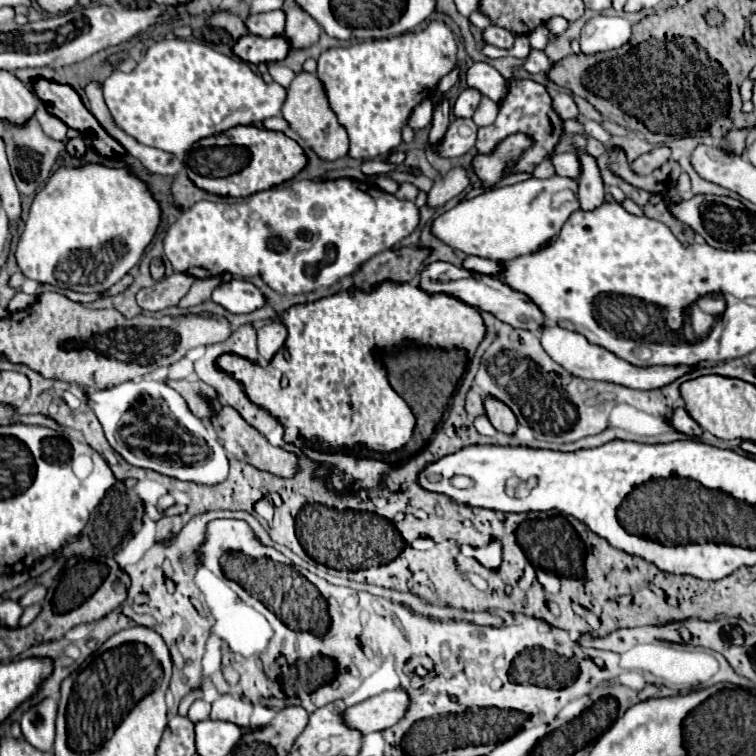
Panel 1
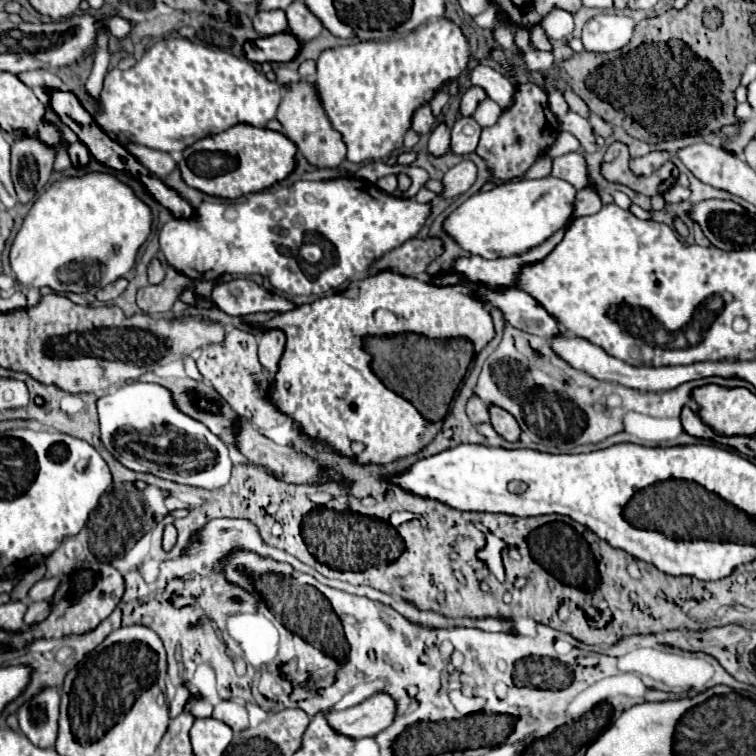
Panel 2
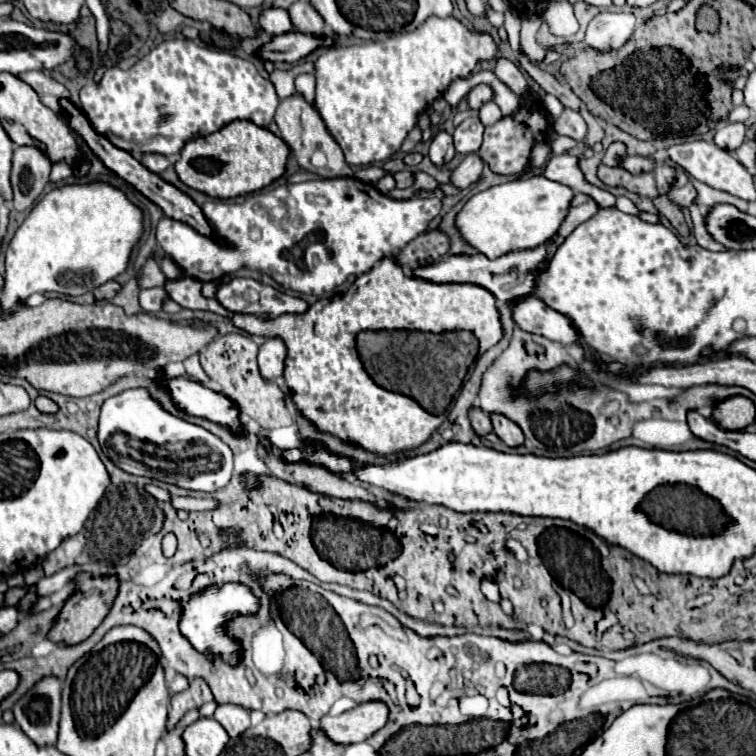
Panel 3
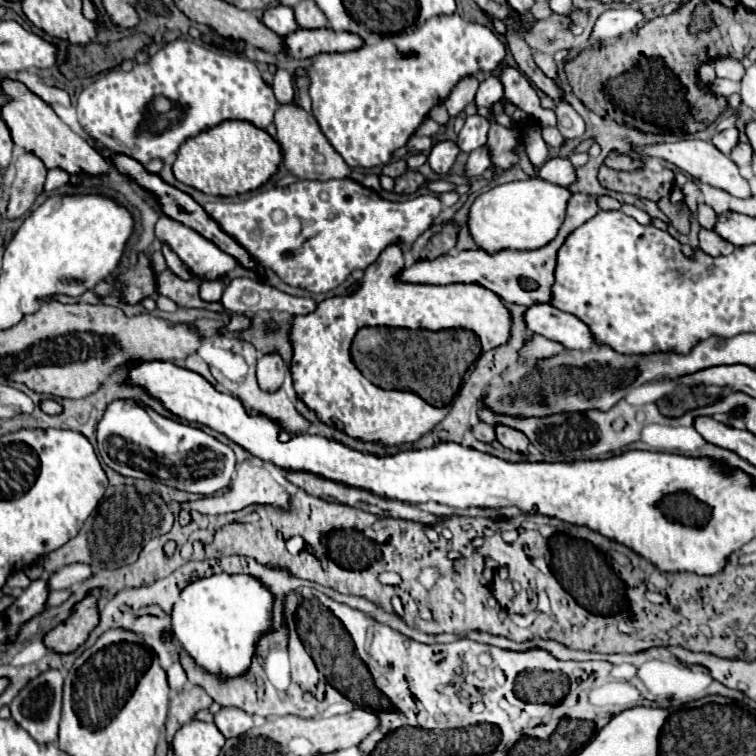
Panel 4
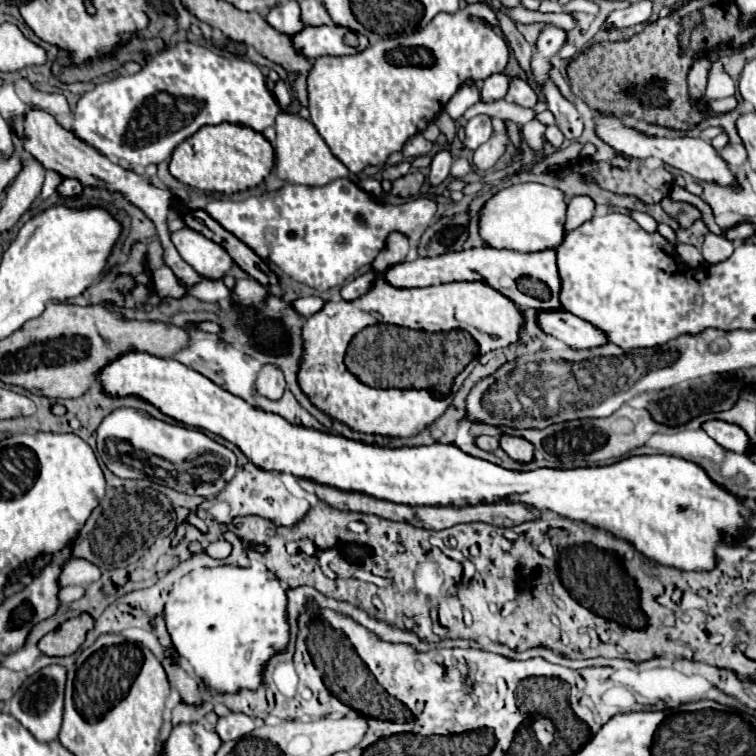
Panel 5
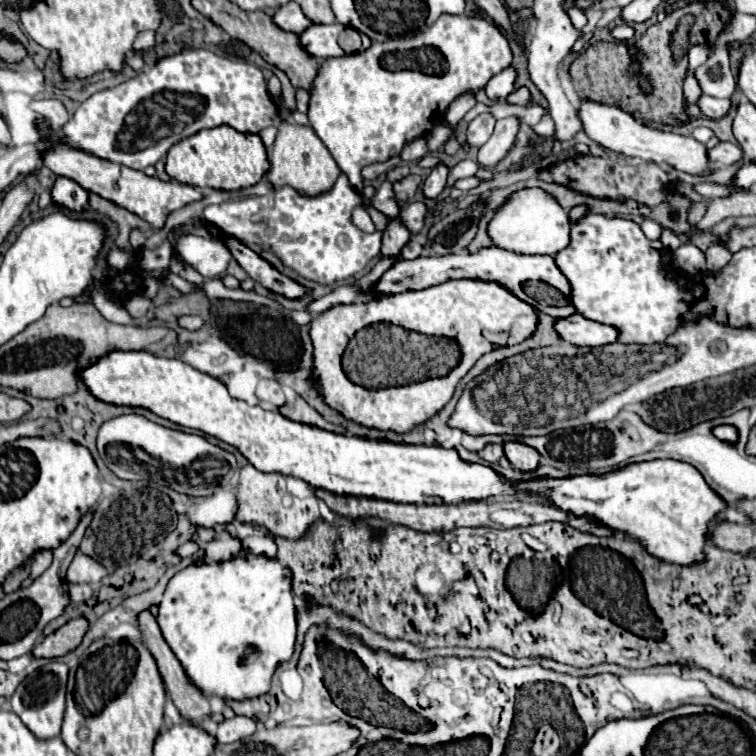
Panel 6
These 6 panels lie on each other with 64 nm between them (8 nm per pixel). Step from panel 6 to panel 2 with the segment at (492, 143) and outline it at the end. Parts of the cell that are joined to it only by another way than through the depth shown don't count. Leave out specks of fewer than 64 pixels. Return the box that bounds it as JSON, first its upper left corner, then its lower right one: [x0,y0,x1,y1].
[442,160,478,198]

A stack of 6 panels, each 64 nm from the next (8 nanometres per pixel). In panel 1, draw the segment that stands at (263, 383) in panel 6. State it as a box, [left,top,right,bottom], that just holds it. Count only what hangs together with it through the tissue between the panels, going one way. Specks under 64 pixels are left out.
[258,320,286,364]

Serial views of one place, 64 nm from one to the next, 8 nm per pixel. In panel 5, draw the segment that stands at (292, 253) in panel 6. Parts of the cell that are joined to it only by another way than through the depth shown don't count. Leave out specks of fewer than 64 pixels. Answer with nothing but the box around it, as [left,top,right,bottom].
[206,178,436,292]

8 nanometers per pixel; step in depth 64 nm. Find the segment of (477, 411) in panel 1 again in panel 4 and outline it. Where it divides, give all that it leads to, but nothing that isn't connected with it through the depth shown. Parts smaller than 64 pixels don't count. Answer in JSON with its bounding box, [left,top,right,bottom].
[474,422,496,444]

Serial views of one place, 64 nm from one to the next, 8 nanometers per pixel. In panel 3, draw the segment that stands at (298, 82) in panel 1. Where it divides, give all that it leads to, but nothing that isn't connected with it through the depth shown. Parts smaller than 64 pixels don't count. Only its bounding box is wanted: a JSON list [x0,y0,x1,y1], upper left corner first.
[274,94,352,178]

